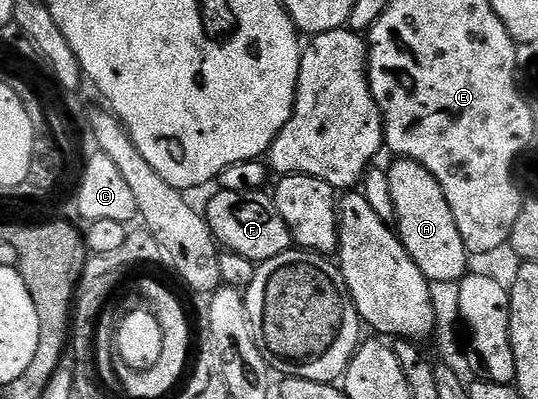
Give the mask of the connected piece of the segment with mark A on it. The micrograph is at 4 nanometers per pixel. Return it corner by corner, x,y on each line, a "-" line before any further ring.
398,157
393,162
386,176
388,186
392,188
392,205
396,205
396,234
408,257
416,261
416,269
420,269
431,283
459,282
468,271
468,252
464,237
460,237
460,229
456,229
448,197
444,197
444,189
440,189
440,181
436,181
436,177
416,161

